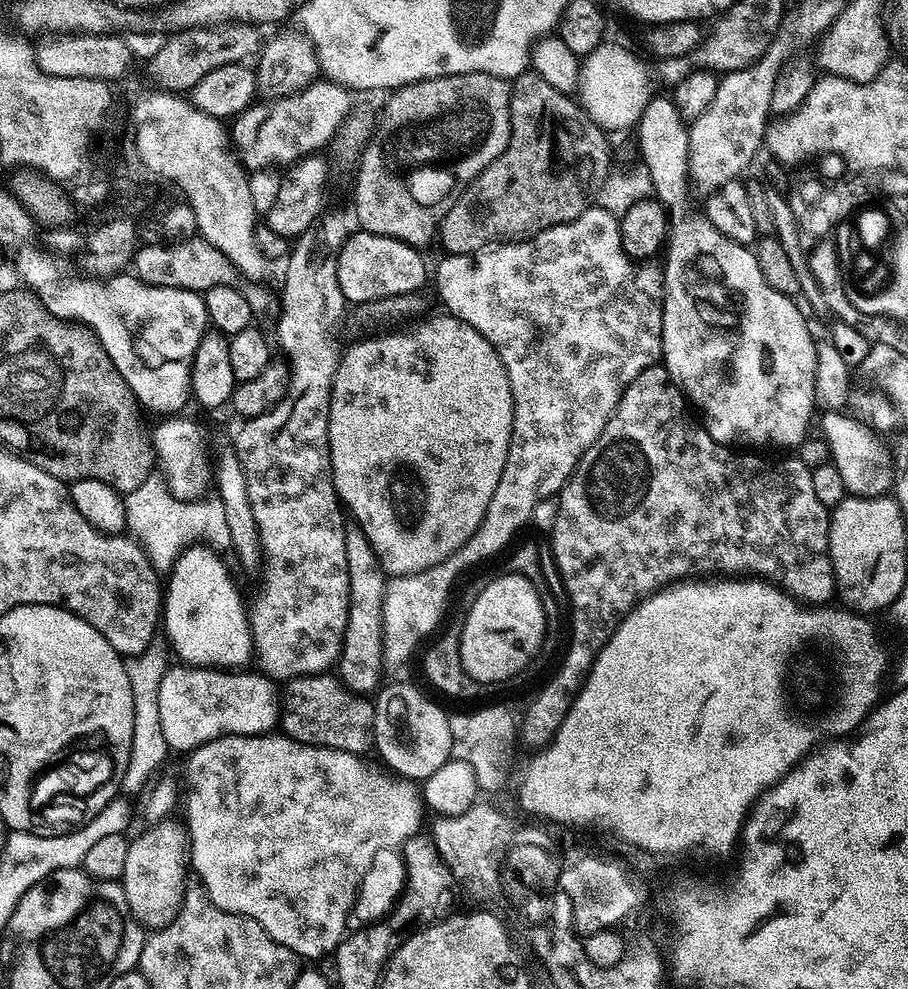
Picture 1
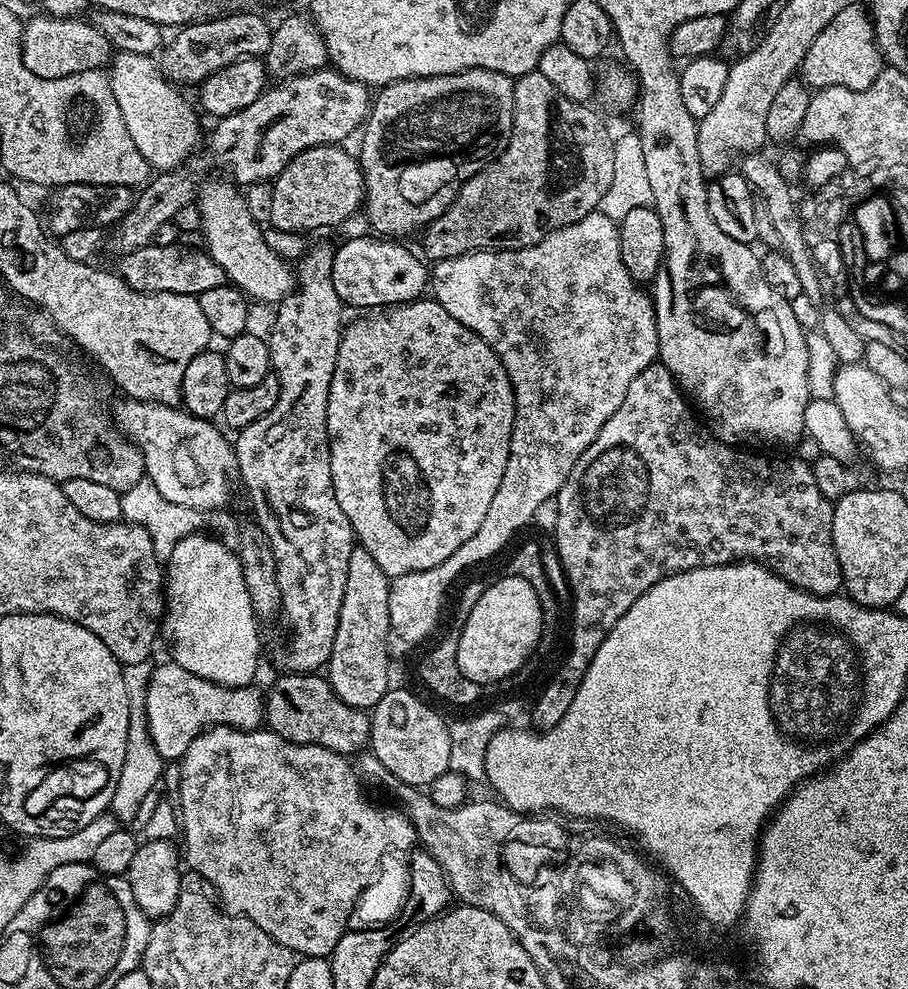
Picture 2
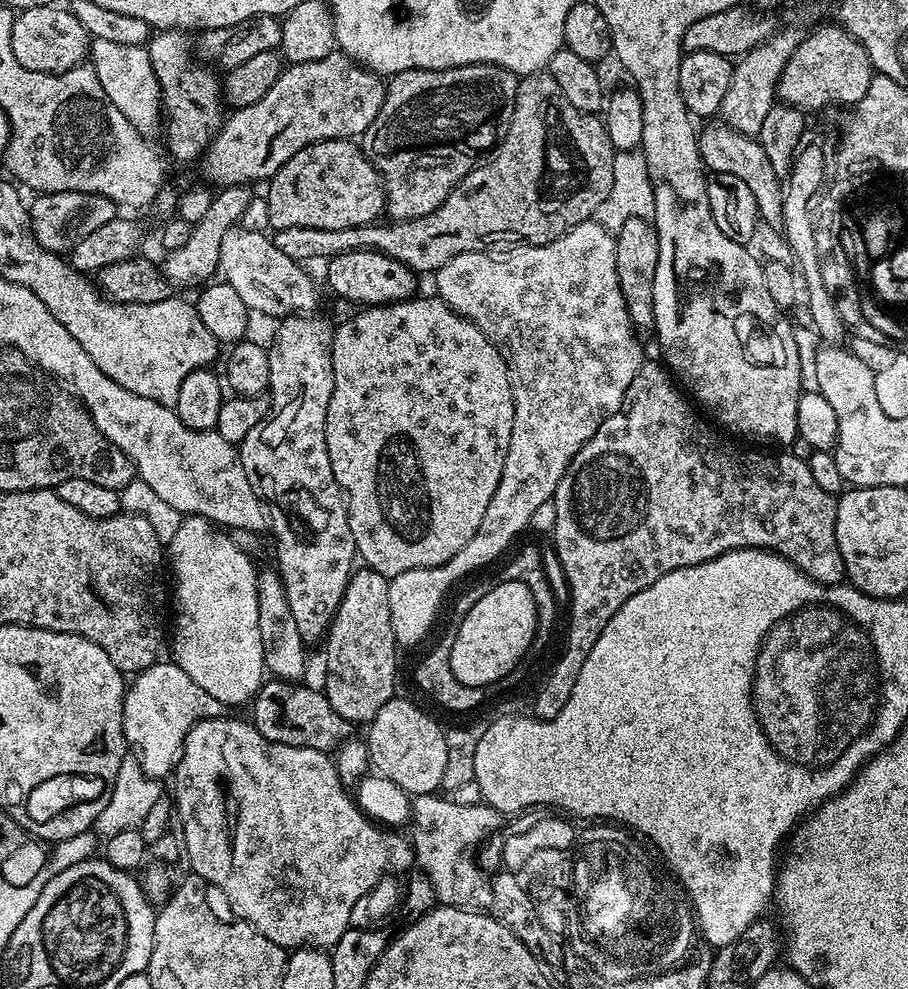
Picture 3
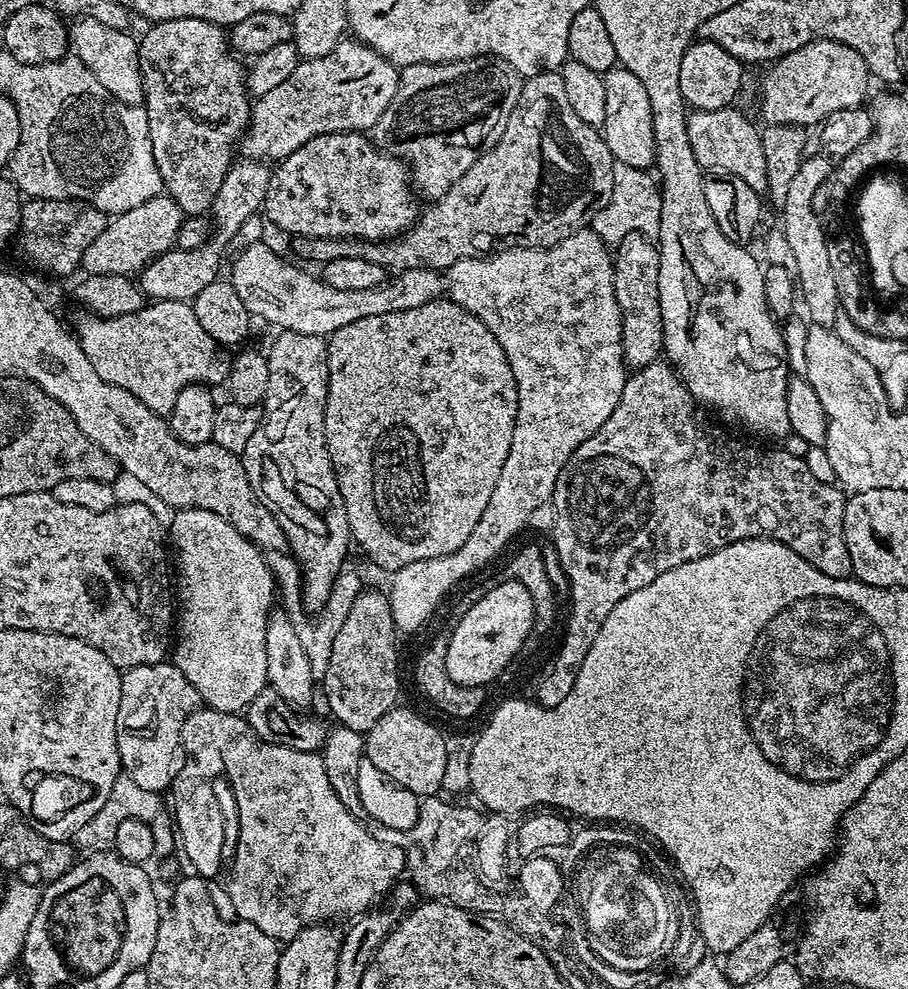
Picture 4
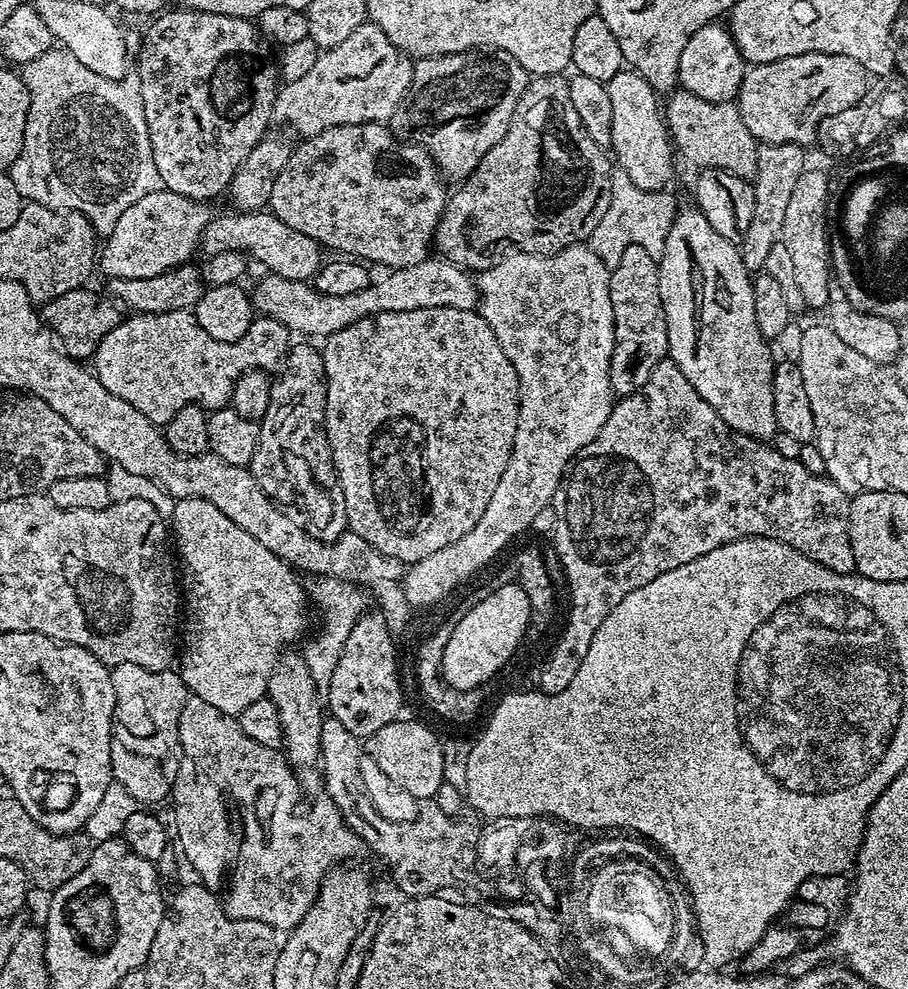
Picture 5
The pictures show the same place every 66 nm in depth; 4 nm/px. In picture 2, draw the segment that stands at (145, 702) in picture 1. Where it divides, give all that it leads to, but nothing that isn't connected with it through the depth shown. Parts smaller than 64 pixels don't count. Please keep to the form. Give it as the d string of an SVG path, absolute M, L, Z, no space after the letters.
M147 663L123 665L124 681L128 687L128 703L130 715L128 718L128 741L126 742L126 762L122 762L119 772L118 786L114 790L114 798L110 805L111 815L117 821L135 821L139 815L139 807L143 800L154 792L155 784L160 780L160 771L166 768L166 761L160 757L154 742L148 737L148 719L144 713L144 699L148 693L148 680L153 669Z

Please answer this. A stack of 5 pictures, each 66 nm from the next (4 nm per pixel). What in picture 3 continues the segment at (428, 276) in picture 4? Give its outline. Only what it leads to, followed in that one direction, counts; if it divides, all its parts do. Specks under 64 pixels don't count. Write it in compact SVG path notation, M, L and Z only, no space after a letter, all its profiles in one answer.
M237 226L222 238L219 275L223 283L238 290L242 302L246 302L253 313L275 318L311 313L316 304L316 284L300 268L303 267L297 261L286 258L286 254L274 246L271 235Z

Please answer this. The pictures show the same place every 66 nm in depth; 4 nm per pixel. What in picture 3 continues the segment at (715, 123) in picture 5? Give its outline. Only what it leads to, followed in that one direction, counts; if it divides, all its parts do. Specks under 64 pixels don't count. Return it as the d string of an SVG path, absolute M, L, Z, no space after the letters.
M708 122L705 128L701 127L698 132L700 141L700 157L704 159L705 169L709 173L729 172L734 174L742 182L746 182L747 188L754 194L754 202L760 211L761 220L777 226L783 225L783 202L785 185L778 174L774 174L774 166L770 166L766 159L766 150L762 150L759 139L747 136L731 128L723 122Z

